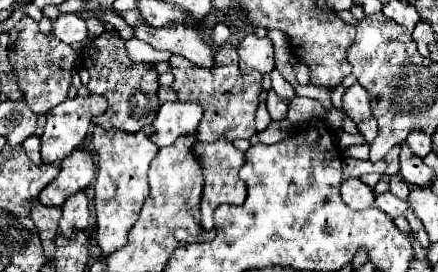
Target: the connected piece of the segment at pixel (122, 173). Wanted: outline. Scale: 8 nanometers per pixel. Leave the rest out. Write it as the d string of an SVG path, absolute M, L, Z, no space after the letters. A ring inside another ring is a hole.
M97 125L93 131L91 141L99 157L97 179L95 179L97 243L105 255L111 255L123 243L127 243L127 235L139 217L145 195L149 193L147 169L159 149L149 139L147 133L149 133L149 127L143 127L137 133L125 133L125 131L107 131Z

